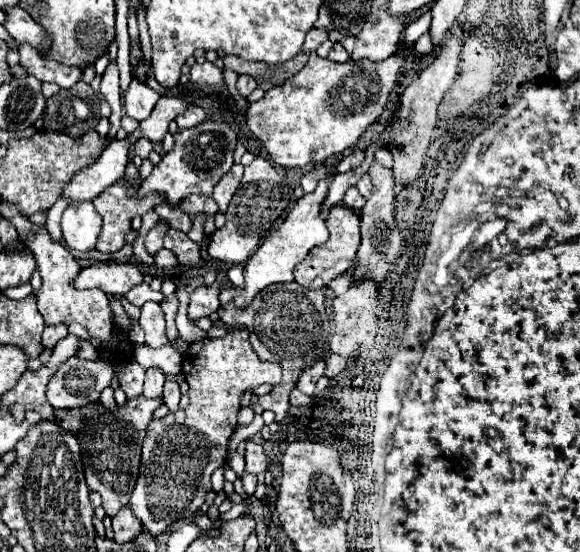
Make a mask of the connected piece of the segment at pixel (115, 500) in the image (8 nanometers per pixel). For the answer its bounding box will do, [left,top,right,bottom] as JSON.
[58,399,162,517]

